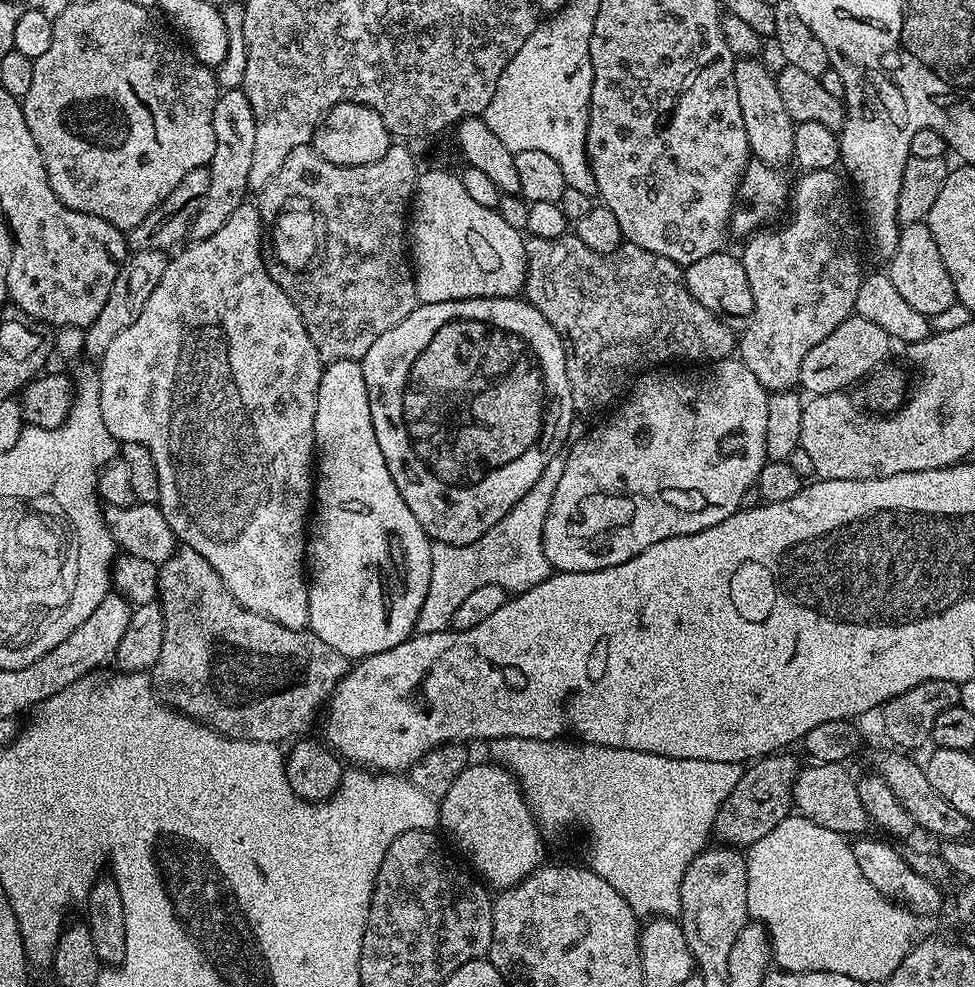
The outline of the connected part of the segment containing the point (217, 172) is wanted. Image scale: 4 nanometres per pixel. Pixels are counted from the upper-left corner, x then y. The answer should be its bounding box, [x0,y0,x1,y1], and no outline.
[188,87,255,241]

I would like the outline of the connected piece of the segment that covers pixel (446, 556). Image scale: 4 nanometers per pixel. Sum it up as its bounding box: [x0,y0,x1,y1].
[417,447,569,633]

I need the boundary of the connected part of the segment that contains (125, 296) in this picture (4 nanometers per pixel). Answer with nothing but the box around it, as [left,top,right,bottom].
[82,250,170,358]

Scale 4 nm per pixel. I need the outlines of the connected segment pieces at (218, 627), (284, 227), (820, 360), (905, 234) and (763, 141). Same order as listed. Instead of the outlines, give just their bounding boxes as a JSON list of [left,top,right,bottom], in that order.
[[150,546,350,744],[260,142,418,364],[799,314,894,396],[887,223,958,318],[734,58,796,166]]

